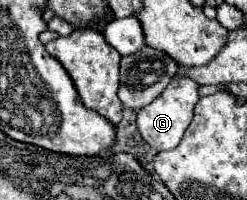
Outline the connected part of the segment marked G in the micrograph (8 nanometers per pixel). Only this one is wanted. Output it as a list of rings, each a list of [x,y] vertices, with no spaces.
[[[176,75],[172,79],[172,83],[162,91],[160,97],[156,97],[150,105],[146,105],[144,109],[138,111],[138,115],[136,115],[138,133],[142,135],[142,139],[148,145],[152,145],[158,151],[178,147],[184,131],[188,129],[188,125],[192,121],[192,111],[194,111],[194,105],[198,103],[198,99],[200,99],[200,85],[194,83],[194,79],[190,79],[190,77]]]

